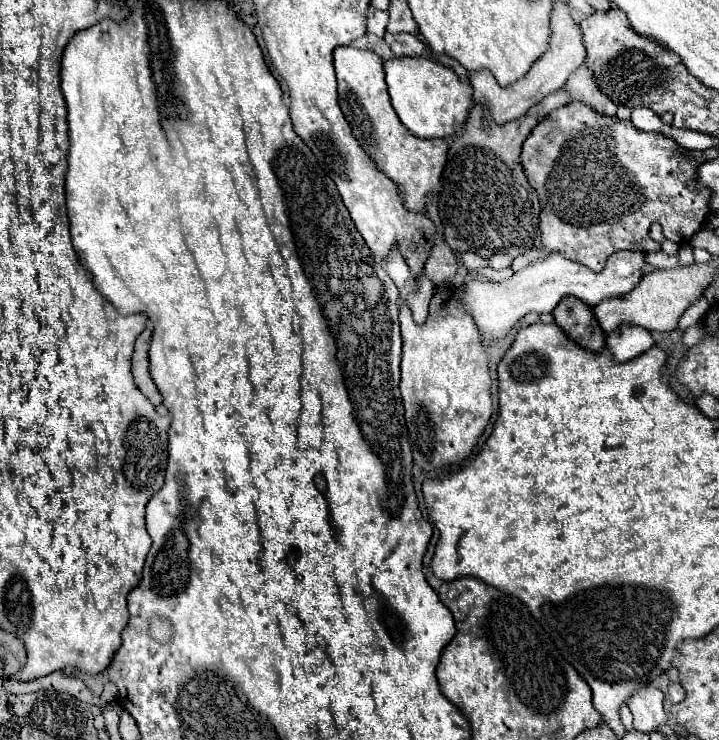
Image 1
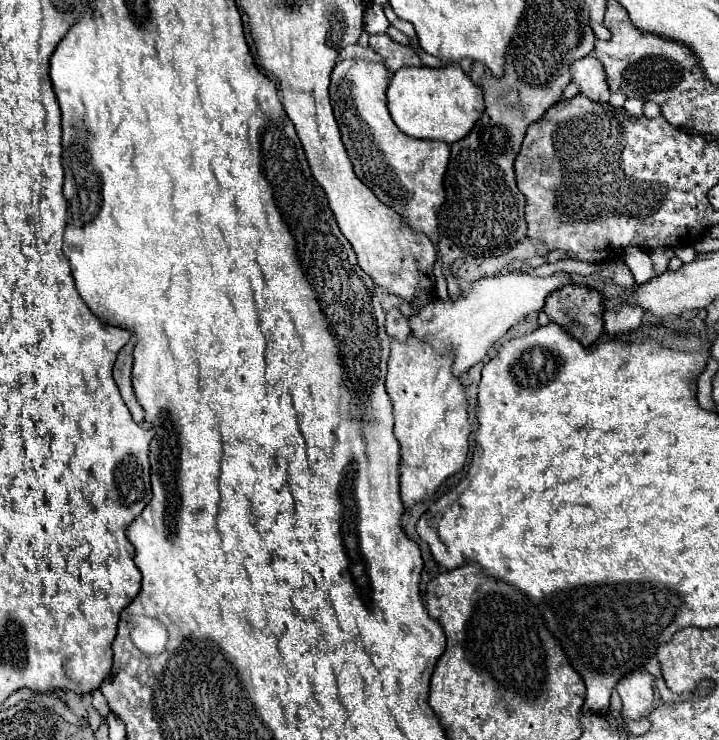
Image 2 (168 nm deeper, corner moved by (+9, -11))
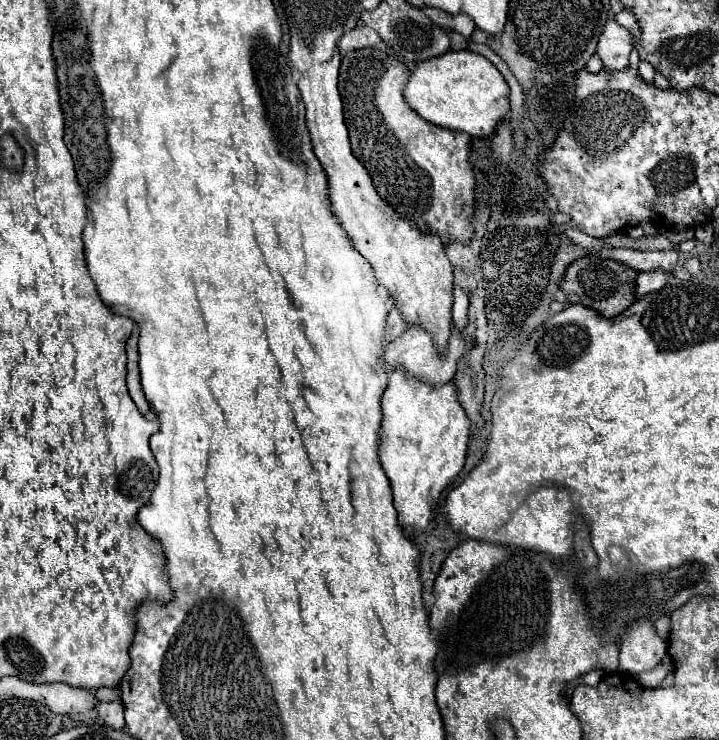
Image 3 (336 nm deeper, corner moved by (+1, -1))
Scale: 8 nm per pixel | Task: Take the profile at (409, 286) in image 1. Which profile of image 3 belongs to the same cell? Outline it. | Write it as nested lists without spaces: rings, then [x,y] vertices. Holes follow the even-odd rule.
[[[391,308],[387,318],[387,338],[399,338],[407,330],[407,322],[403,320],[403,314],[399,308]]]

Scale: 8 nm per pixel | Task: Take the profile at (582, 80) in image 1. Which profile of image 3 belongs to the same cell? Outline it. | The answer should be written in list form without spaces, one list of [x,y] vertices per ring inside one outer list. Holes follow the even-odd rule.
[[[611,16],[607,20],[603,34],[599,36],[595,54],[603,62],[605,70],[615,70],[615,72],[625,70],[629,66],[629,54],[631,54],[631,32],[613,22]]]

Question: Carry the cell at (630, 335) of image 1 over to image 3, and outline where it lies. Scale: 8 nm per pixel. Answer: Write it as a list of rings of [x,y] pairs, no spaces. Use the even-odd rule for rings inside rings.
[[[641,272],[635,280],[635,298],[643,298],[647,294],[653,294],[657,290],[661,290],[667,284],[667,278],[671,274],[667,272]]]

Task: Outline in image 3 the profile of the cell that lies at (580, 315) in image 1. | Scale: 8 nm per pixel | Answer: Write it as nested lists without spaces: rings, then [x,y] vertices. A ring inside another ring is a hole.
[[[579,258],[567,268],[561,282],[561,290],[567,296],[567,304],[583,304],[599,312],[603,318],[615,318],[635,302],[633,296],[635,278],[637,272],[619,262],[601,258]]]

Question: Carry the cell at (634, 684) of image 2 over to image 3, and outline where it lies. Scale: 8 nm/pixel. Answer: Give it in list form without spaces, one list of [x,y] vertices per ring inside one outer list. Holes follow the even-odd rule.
[[[635,622],[623,634],[619,650],[619,668],[629,674],[643,674],[653,670],[667,654],[667,644],[655,634],[651,622]]]

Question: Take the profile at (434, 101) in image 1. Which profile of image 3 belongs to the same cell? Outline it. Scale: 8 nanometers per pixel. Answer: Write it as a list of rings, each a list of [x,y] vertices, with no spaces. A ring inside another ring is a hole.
[[[449,50],[441,56],[419,62],[405,84],[403,96],[411,110],[423,120],[471,136],[491,134],[495,122],[509,112],[509,86],[499,70],[481,54],[467,50]]]

